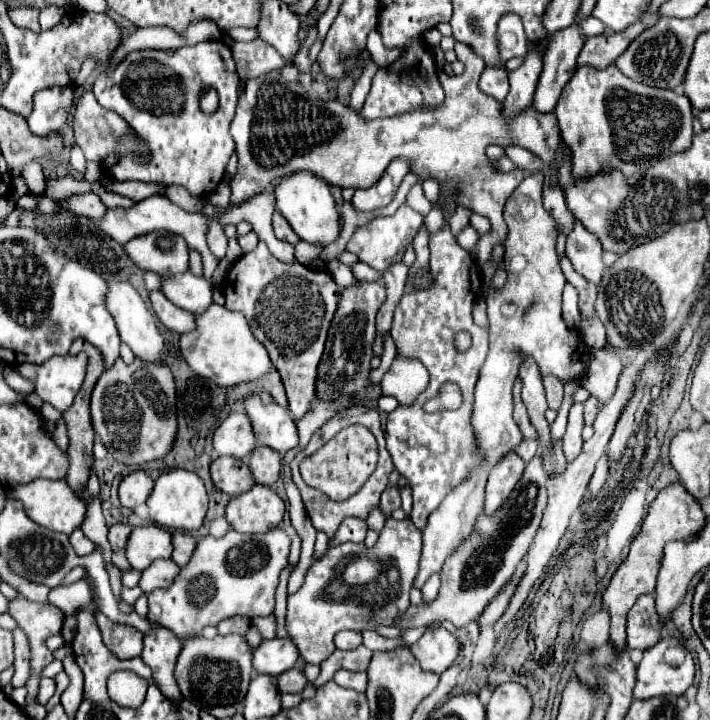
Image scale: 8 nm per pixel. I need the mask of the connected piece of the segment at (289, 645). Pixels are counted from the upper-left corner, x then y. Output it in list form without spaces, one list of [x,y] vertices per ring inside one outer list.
[[[274,638],[264,640],[254,650],[254,670],[268,676],[280,676],[290,670],[298,660],[298,650],[290,638]]]

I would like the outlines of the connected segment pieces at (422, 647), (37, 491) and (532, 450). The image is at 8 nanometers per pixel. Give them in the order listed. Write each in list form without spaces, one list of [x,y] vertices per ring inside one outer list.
[[[444,626],[428,628],[422,638],[414,646],[410,646],[420,666],[436,674],[442,674],[456,660],[458,648],[458,640]]]
[[[36,478],[28,484],[20,484],[10,488],[10,498],[18,498],[24,504],[26,514],[36,520],[40,526],[56,530],[56,532],[64,532],[64,534],[72,534],[84,520],[86,514],[86,504],[84,500],[66,484],[66,480],[44,480],[44,478]]]
[[[524,440],[520,446],[514,448],[518,452],[518,456],[524,460],[524,462],[530,462],[538,450],[538,442],[536,440]]]

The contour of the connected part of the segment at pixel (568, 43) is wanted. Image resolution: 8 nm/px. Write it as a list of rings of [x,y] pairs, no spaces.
[[[568,26],[552,34],[550,44],[546,44],[544,70],[534,94],[536,110],[554,112],[562,88],[576,72],[576,58],[582,50],[582,44],[584,36],[576,26]]]

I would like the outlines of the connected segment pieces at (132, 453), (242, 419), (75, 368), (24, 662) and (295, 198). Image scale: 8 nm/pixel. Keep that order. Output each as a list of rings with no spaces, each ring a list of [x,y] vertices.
[[[118,358],[114,366],[98,378],[92,392],[90,414],[94,432],[114,460],[140,466],[164,458],[176,440],[176,384],[170,368],[138,358],[132,364],[124,364]]]
[[[230,412],[214,432],[214,450],[218,456],[248,458],[256,448],[256,436],[250,418],[244,412]]]
[[[54,356],[40,365],[31,363],[11,365],[20,375],[32,380],[35,393],[58,412],[64,412],[74,402],[86,374],[86,356]]]
[[[20,628],[14,630],[14,678],[12,678],[12,686],[24,686],[28,680],[28,672],[30,672],[30,644],[26,634],[20,632]]]
[[[296,172],[292,176],[286,176],[278,184],[274,184],[274,196],[276,196],[276,208],[278,212],[288,220],[292,230],[304,240],[314,246],[328,246],[338,240],[342,224],[340,224],[340,212],[336,206],[336,200],[332,196],[330,184],[322,178],[310,174],[310,172]]]

